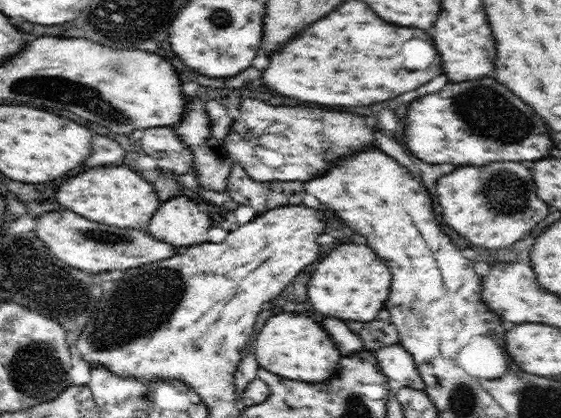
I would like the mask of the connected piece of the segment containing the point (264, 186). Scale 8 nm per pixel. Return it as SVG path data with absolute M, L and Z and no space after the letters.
M237 163L231 167L226 183L226 191L238 205L252 206L257 212L264 213L272 208L293 203L289 202L291 196L297 196L297 204L305 204L313 208L317 206L317 200L305 192L303 182L257 182Z

